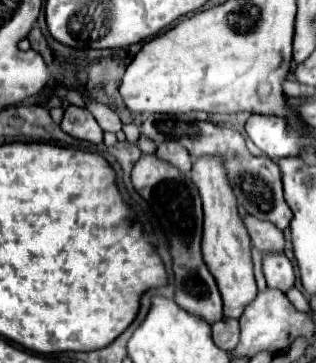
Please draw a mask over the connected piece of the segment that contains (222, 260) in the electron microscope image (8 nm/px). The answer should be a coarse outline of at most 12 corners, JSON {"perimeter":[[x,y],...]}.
{"perimeter":[[222,159],[192,165],[202,257],[224,317],[256,299],[248,231]]}

